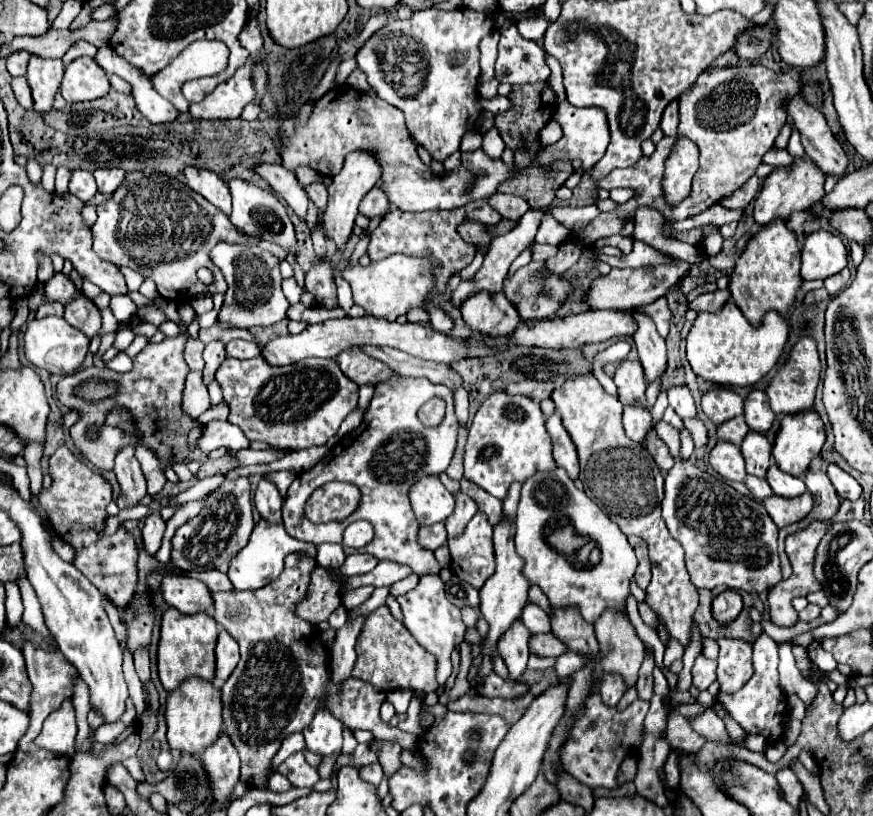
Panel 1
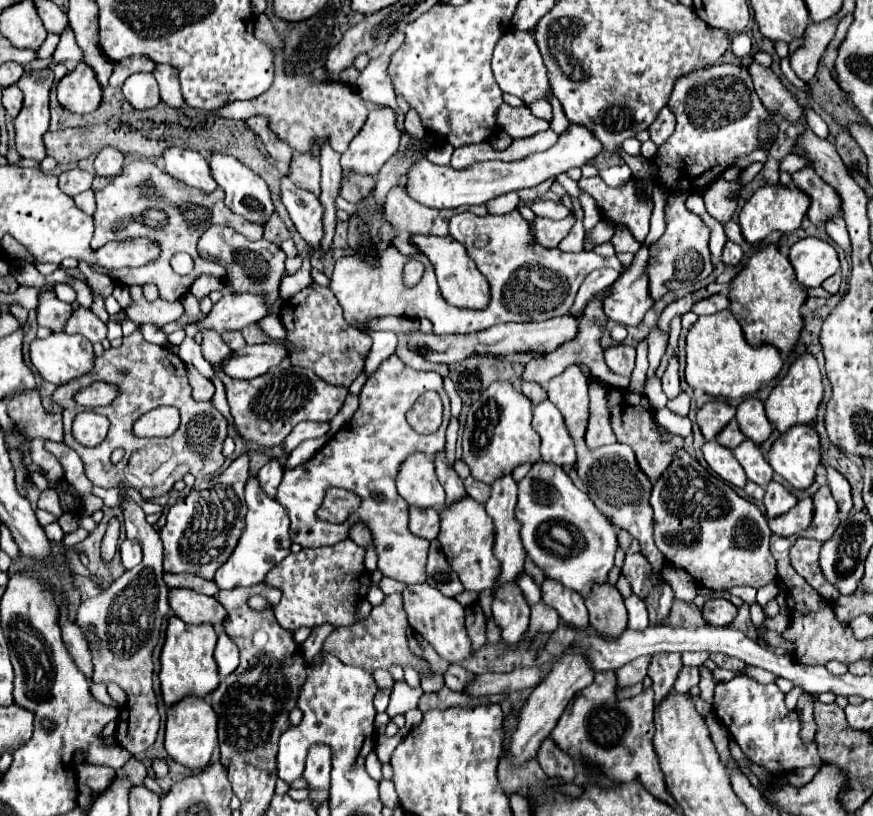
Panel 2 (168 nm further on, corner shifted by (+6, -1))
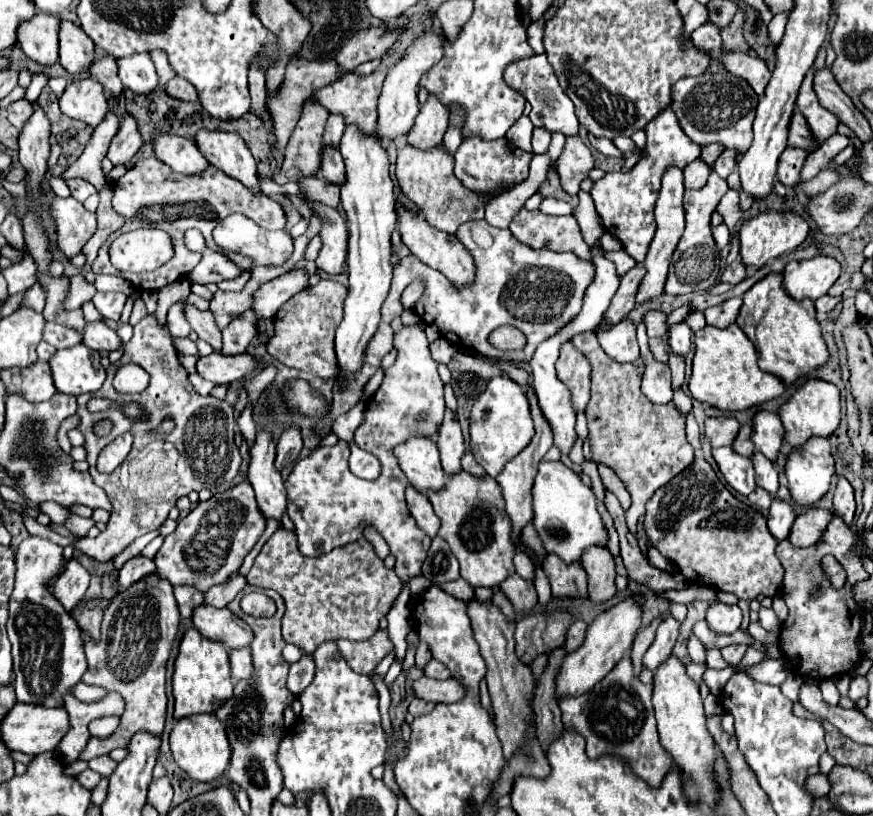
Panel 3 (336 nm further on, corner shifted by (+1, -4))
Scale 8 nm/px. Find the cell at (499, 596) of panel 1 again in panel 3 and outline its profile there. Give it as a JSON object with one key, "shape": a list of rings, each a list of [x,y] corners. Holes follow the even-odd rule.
{"shape":[[[529,391],[529,403],[531,403],[531,415],[533,415],[533,421],[535,421],[535,437],[533,441],[529,443],[527,449],[523,449],[515,459],[511,459],[511,463],[505,465],[505,469],[495,477],[495,481],[499,483],[501,487],[501,493],[503,493],[503,499],[505,499],[505,511],[511,519],[511,539],[515,543],[515,547],[519,549],[519,537],[521,537],[521,531],[523,527],[533,519],[533,501],[531,501],[531,487],[533,487],[533,479],[537,475],[537,465],[539,461],[543,459],[543,455],[551,449],[553,445],[553,437],[551,437],[551,429],[547,425],[547,421],[543,419],[539,407],[537,407],[537,399],[533,395],[533,391]]]}

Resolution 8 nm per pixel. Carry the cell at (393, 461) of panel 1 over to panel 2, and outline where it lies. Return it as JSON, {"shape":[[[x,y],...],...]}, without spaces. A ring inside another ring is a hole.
{"shape":[[[396,354],[386,358],[378,370],[366,380],[360,392],[360,408],[352,416],[348,424],[336,432],[324,448],[320,448],[310,460],[298,464],[296,468],[286,468],[284,478],[278,486],[276,498],[282,500],[284,508],[290,512],[290,540],[300,544],[302,548],[320,548],[334,546],[338,540],[348,538],[350,524],[330,524],[322,522],[316,516],[324,500],[324,490],[336,486],[354,490],[360,496],[360,506],[348,520],[364,520],[374,534],[374,546],[378,552],[378,568],[384,576],[400,580],[404,584],[422,584],[426,582],[426,556],[428,542],[424,538],[414,536],[408,530],[408,504],[396,492],[396,474],[398,464],[410,452],[426,452],[434,456],[440,452],[446,442],[446,426],[450,420],[450,398],[442,388],[442,376],[436,372],[414,370],[406,366]],[[426,390],[434,390],[440,394],[444,412],[442,426],[428,436],[414,432],[406,422],[406,412]]]}

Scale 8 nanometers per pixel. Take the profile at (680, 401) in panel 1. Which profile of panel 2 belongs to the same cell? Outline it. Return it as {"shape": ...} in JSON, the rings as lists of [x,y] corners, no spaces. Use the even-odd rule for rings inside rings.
{"shape":[[[674,352],[674,354],[670,356],[670,360],[668,360],[668,368],[666,368],[664,376],[662,376],[662,390],[666,392],[668,398],[674,398],[674,396],[680,394],[678,368],[680,368],[680,364],[678,364],[678,352]]]}

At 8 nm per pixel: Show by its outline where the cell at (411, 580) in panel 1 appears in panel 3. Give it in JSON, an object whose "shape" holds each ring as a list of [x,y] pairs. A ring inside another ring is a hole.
{"shape":[[[279,529],[273,533],[273,537],[263,545],[261,553],[257,555],[255,565],[247,575],[247,583],[255,587],[273,589],[285,599],[287,611],[283,615],[283,639],[287,643],[299,645],[303,653],[313,653],[315,647],[319,647],[321,643],[335,641],[335,639],[365,641],[377,631],[379,619],[387,615],[395,597],[403,589],[403,581],[395,575],[393,569],[387,569],[381,559],[375,557],[369,559],[369,549],[373,547],[367,539],[357,539],[355,543],[347,543],[343,547],[333,549],[331,553],[319,557],[305,557],[297,549],[295,533]]]}

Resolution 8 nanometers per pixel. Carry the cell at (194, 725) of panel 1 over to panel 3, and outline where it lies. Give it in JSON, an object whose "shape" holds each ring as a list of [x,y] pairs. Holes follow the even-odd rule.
{"shape":[[[199,713],[199,715],[189,715],[179,719],[171,729],[169,743],[171,743],[171,753],[175,763],[195,781],[211,781],[219,777],[229,765],[231,749],[227,741],[227,733],[223,723],[219,723],[215,715]]]}

